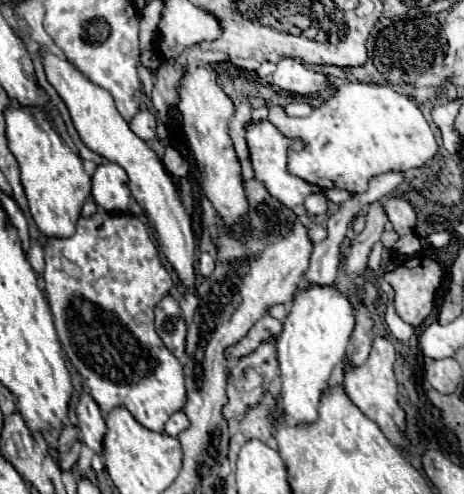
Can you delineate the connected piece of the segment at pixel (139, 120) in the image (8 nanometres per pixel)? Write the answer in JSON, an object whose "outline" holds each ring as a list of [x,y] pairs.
{"outline":[[[140,109],[132,121],[130,121],[130,129],[144,141],[148,139],[156,139],[156,133],[154,133],[154,127],[156,127],[156,117],[152,111],[148,109]]]}

